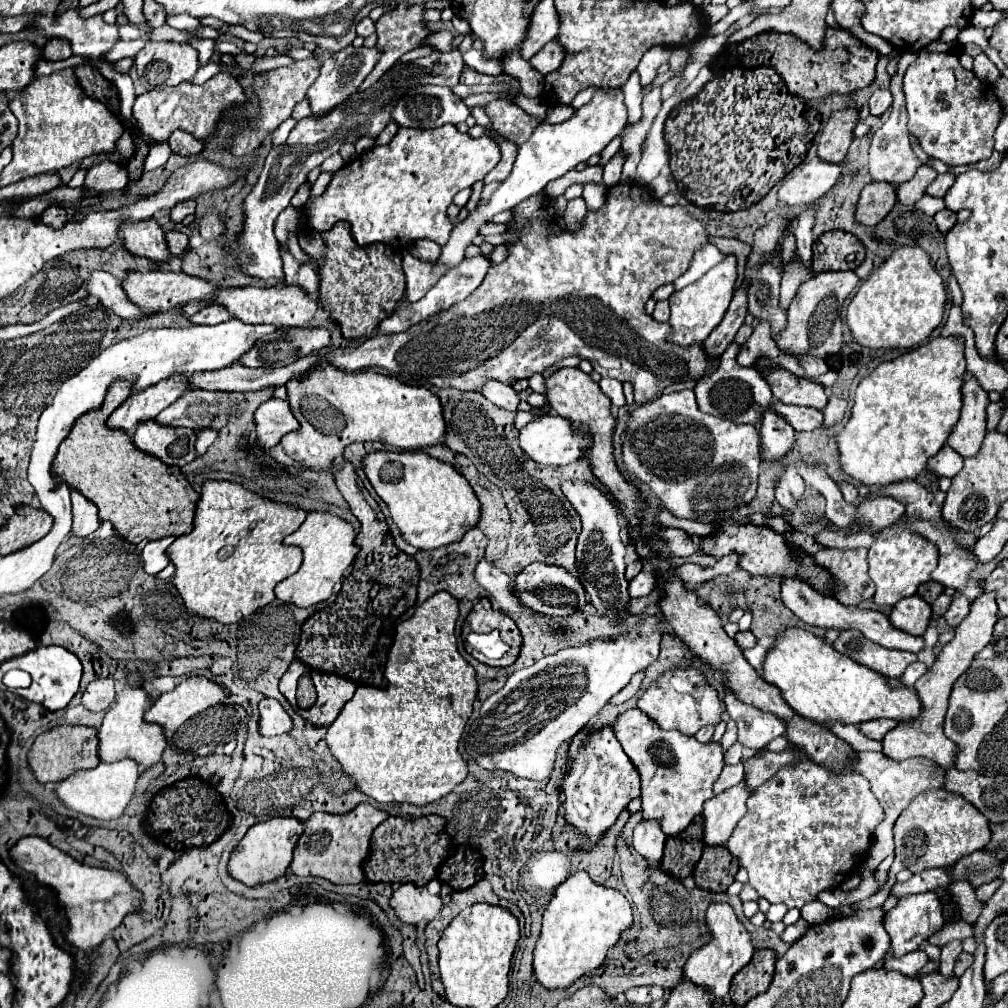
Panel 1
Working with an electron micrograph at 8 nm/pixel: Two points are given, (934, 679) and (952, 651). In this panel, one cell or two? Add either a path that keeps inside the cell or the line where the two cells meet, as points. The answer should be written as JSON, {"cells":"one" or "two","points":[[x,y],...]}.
{"cells":"one","points":[[943,665]]}

